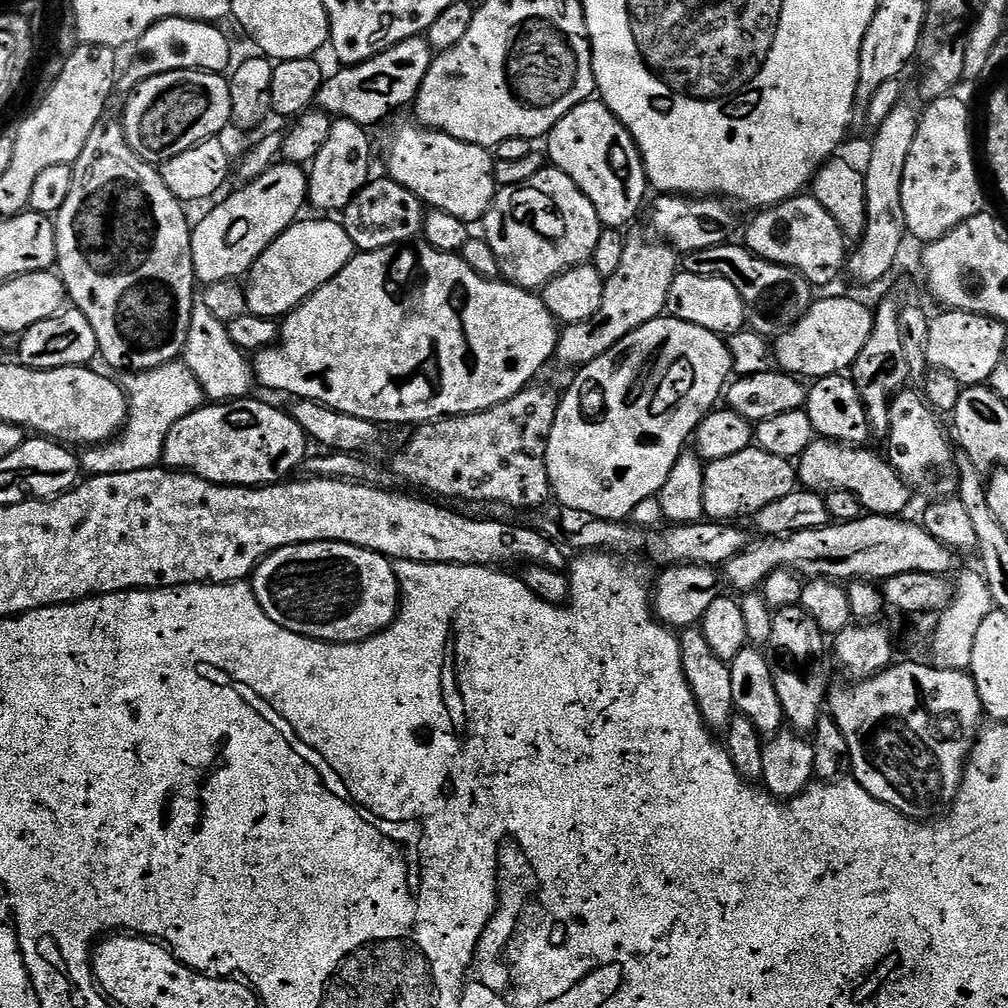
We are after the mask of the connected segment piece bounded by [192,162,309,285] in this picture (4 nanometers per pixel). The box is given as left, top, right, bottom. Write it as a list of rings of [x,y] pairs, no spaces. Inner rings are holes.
[[[277,162],[272,167],[266,170],[266,174],[262,174],[257,180],[249,180],[243,186],[237,190],[233,196],[228,196],[224,201],[221,202],[217,208],[212,208],[200,221],[195,221],[192,229],[192,257],[194,258],[194,270],[196,271],[196,279],[201,285],[213,284],[214,282],[222,282],[223,280],[235,280],[243,277],[249,270],[254,266],[254,262],[271,246],[275,240],[277,240],[283,232],[290,227],[290,225],[296,223],[298,217],[301,215],[300,212],[306,207],[306,201],[308,200],[308,181],[309,173],[305,171],[301,165],[290,164],[287,162]]]

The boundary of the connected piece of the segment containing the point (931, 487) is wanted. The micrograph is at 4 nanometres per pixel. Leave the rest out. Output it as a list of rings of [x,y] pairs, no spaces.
[[[905,390],[899,392],[890,404],[890,422],[888,423],[887,443],[892,443],[892,449],[886,452],[886,459],[889,464],[893,464],[896,473],[907,481],[913,493],[920,492],[932,500],[946,500],[957,495],[960,486],[960,471],[956,468],[958,459],[957,449],[953,441],[944,433],[944,428],[940,425],[941,417],[937,415],[931,404],[924,399],[919,391],[911,392]]]

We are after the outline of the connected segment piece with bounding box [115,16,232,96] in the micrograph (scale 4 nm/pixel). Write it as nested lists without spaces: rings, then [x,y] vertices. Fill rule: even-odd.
[[[177,16],[158,21],[137,41],[133,49],[135,51],[134,56],[131,58],[125,72],[123,69],[123,72],[117,77],[115,91],[119,95],[122,93],[122,96],[131,95],[142,82],[156,77],[158,74],[170,73],[178,69],[200,69],[203,72],[227,73],[232,66],[232,63],[230,64],[232,50],[227,36],[218,28],[221,27],[209,21],[182,19]]]

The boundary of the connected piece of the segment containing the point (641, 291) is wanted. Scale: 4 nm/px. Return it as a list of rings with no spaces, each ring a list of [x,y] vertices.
[[[644,236],[627,237],[626,251],[622,253],[618,270],[605,279],[600,309],[588,320],[567,325],[559,333],[555,359],[561,365],[583,366],[594,362],[594,358],[606,354],[606,350],[622,342],[622,338],[639,333],[639,328],[665,315],[670,282],[674,282],[678,271],[678,253],[665,241],[651,239],[647,240]]]

